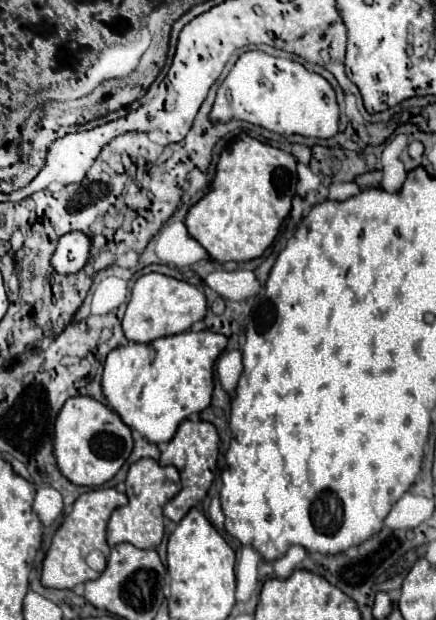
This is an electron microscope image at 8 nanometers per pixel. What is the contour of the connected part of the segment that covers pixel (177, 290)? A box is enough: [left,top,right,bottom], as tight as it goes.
[123,273,207,343]

